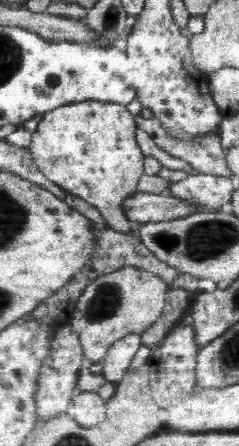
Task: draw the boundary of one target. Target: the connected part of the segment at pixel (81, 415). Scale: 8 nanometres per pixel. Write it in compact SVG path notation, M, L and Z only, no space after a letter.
M97 392L75 393L68 403L66 413L79 425L93 427L106 418L106 401Z

